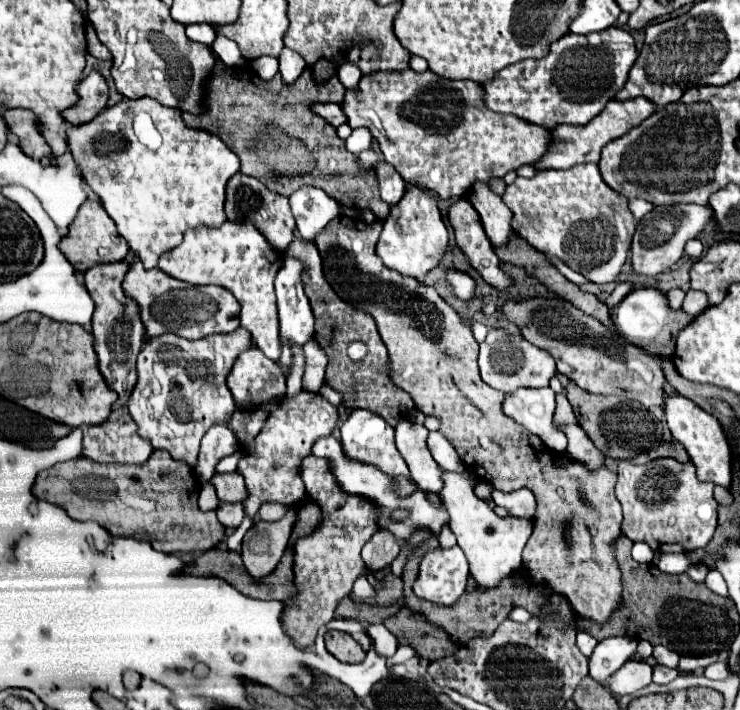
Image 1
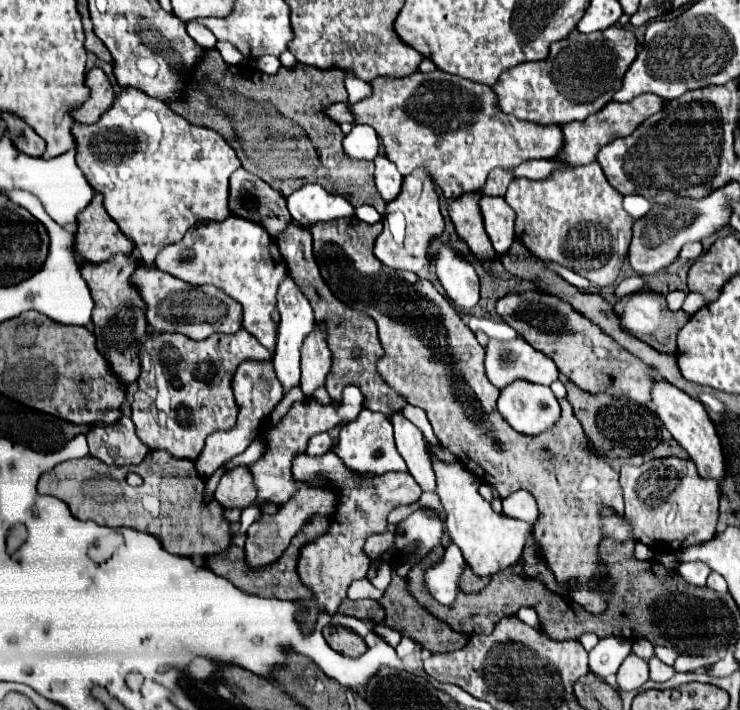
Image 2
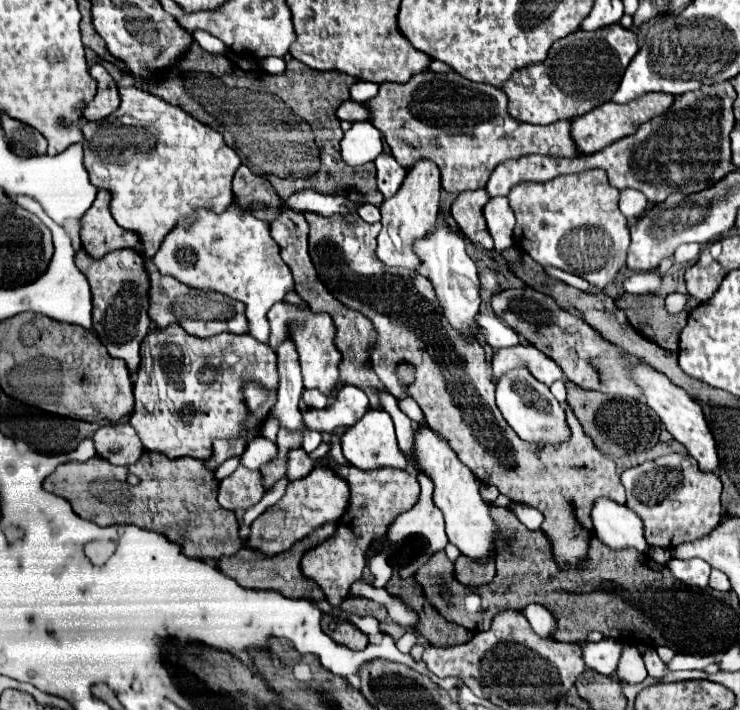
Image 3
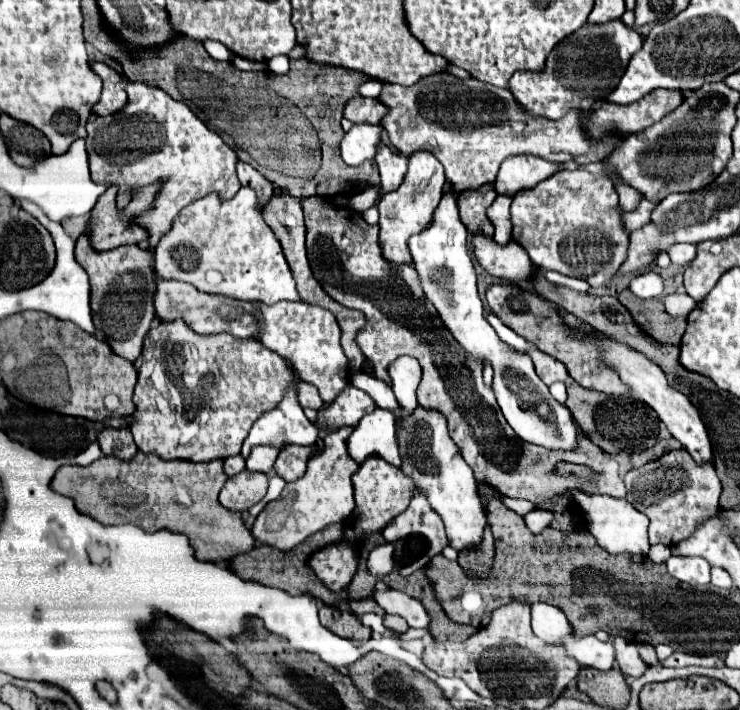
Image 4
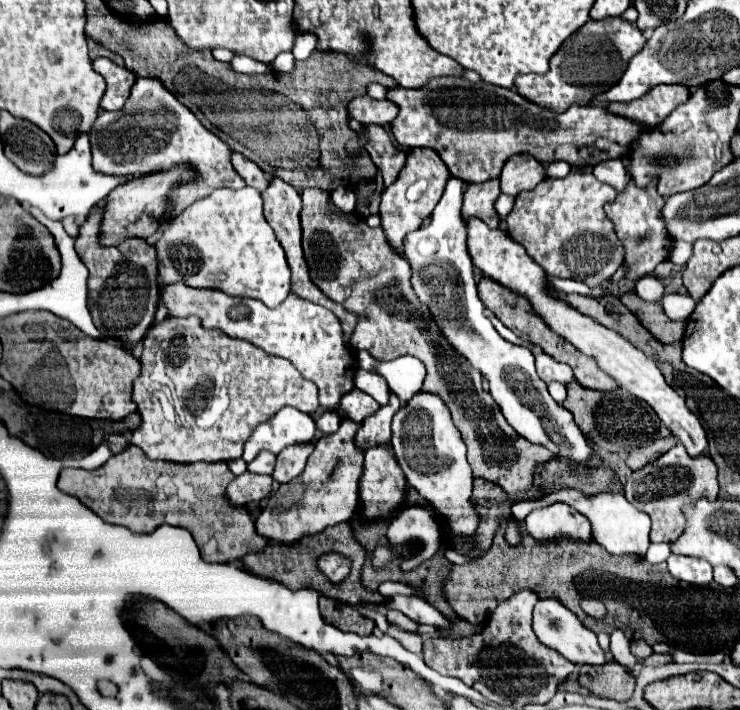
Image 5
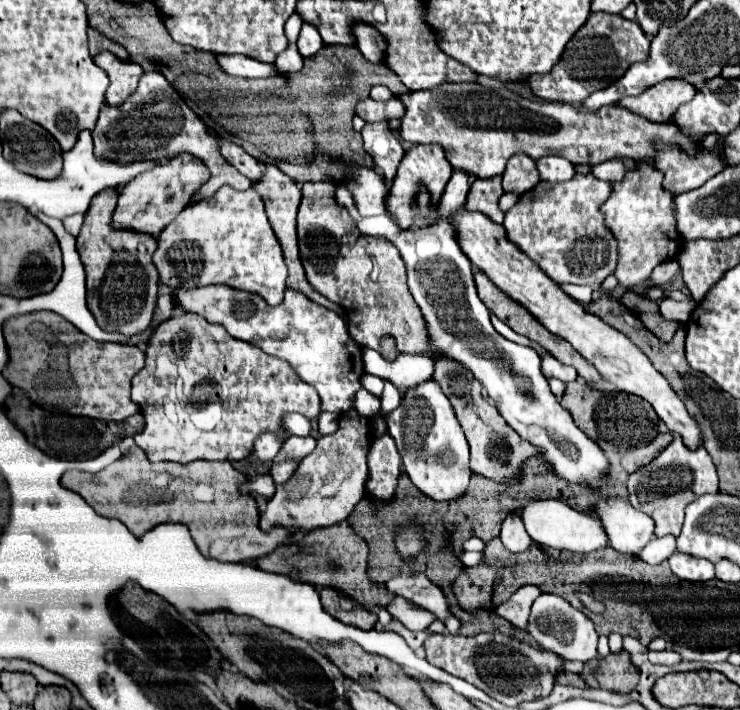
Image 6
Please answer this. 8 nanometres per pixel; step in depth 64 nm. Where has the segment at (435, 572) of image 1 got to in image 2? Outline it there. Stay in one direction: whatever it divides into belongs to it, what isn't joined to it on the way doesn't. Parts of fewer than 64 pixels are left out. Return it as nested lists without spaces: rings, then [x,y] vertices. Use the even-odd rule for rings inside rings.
[[[450,544],[444,560],[426,572],[426,586],[440,604],[452,604],[458,590],[458,576],[462,572],[464,556],[458,546]]]

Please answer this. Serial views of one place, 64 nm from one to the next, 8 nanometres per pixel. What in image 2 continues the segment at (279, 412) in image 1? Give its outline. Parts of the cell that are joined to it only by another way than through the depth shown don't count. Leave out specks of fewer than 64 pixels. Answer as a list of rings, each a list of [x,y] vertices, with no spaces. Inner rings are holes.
[[[346,386],[344,388],[342,400],[340,400],[338,406],[332,406],[332,404],[322,406],[312,398],[306,398],[304,402],[294,402],[292,408],[288,410],[288,414],[264,436],[264,440],[268,444],[268,452],[256,464],[248,466],[252,476],[254,476],[254,484],[258,488],[256,502],[270,500],[274,504],[284,504],[298,490],[296,480],[292,480],[290,466],[292,466],[292,458],[306,450],[308,438],[318,434],[318,432],[328,432],[342,422],[350,422],[350,420],[358,418],[358,414],[362,410],[364,410],[364,394],[356,386]]]

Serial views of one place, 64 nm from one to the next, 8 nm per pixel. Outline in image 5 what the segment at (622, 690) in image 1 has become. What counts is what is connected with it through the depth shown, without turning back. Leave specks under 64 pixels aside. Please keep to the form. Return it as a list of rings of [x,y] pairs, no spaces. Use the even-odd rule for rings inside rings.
[[[614,630],[610,634],[610,652],[612,652],[612,658],[622,666],[626,666],[628,670],[632,670],[632,666],[636,664],[636,658],[630,654],[630,648],[628,648],[628,638],[620,630]]]

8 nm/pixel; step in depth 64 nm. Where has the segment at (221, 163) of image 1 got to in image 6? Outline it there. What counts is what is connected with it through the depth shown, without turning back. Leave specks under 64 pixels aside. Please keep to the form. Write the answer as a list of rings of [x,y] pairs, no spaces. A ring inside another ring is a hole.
[[[146,72],[140,78],[136,92],[130,94],[130,98],[122,106],[112,108],[110,104],[104,104],[100,110],[96,128],[92,132],[92,138],[94,138],[94,150],[98,156],[120,156],[122,162],[172,158],[184,152],[190,152],[192,156],[204,160],[212,176],[196,192],[194,200],[212,196],[224,184],[236,190],[246,190],[252,184],[232,164],[224,160],[224,156],[218,150],[216,138],[208,132],[204,122],[196,116],[196,112],[188,108],[184,98],[174,90],[172,84],[168,84],[168,80],[160,72]]]

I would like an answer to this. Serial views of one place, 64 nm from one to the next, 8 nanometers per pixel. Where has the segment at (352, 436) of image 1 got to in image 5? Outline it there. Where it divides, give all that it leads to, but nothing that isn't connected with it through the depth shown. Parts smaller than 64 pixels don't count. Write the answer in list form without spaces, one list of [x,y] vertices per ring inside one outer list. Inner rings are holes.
[[[390,392],[390,404],[382,406],[376,414],[368,416],[364,422],[362,422],[362,428],[358,430],[358,436],[356,436],[356,444],[358,448],[372,448],[372,446],[378,446],[378,444],[390,444],[390,420],[394,416],[394,412],[400,408],[400,400],[398,396],[394,396]]]

